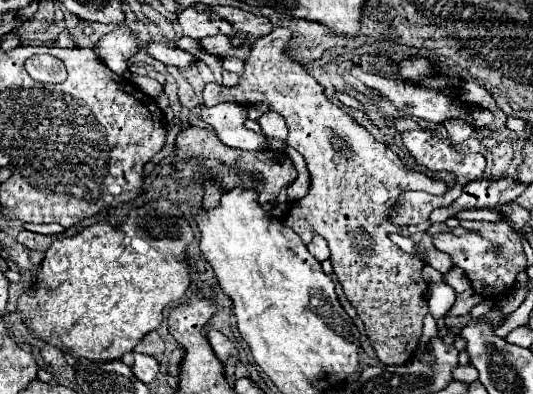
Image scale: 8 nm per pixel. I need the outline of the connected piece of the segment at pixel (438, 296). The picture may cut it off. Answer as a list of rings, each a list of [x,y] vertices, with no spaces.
[[[437,282],[431,284],[427,290],[427,304],[429,304],[429,314],[433,314],[437,320],[445,318],[445,314],[449,312],[449,308],[455,302],[455,292],[449,284],[445,282]]]

